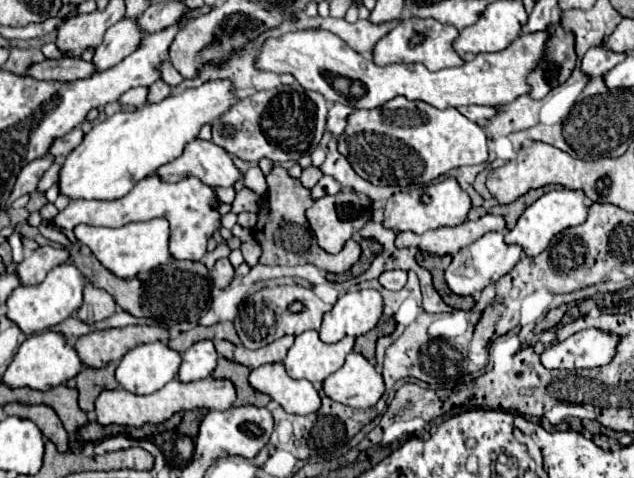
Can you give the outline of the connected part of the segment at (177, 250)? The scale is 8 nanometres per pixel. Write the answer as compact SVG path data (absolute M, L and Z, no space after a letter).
M150 175L150 177L142 179L122 199L114 199L114 201L76 199L76 201L70 201L70 205L52 219L52 225L58 229L72 231L80 223L102 225L102 227L122 227L132 221L148 221L154 217L164 217L164 219L168 219L170 231L172 231L170 253L176 259L200 261L202 255L206 253L208 239L220 227L220 223L218 223L220 213L214 209L214 205L216 205L214 191L196 177L186 177L184 181L178 181L178 183L166 183L166 181L160 181L160 177Z

